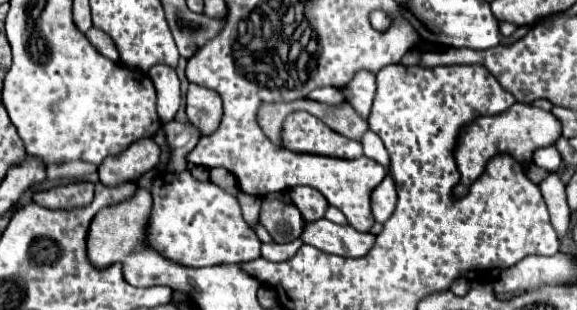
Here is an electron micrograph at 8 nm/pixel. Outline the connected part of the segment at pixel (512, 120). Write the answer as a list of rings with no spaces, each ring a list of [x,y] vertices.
[[[515,103],[507,111],[493,115],[493,117],[481,117],[467,125],[461,131],[459,145],[457,145],[457,167],[461,173],[461,180],[453,189],[456,197],[465,196],[471,183],[483,173],[487,159],[491,159],[495,153],[507,153],[513,155],[521,165],[529,165],[531,155],[539,147],[555,145],[555,141],[561,137],[561,123],[557,117],[553,117],[551,111],[543,111],[539,107],[527,105],[527,103]]]

